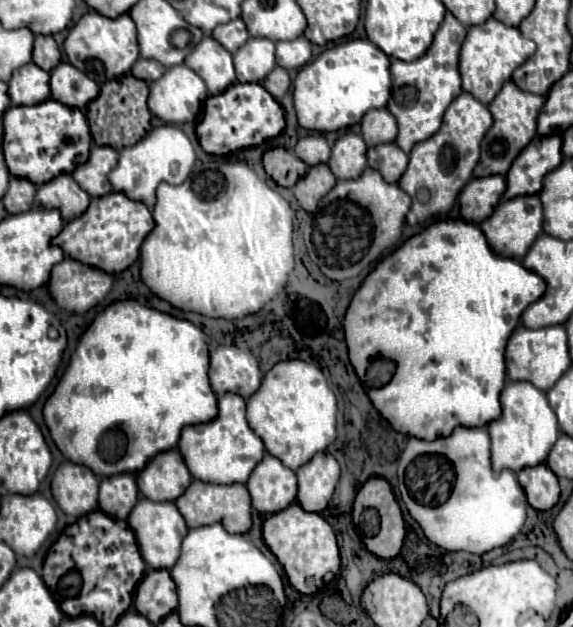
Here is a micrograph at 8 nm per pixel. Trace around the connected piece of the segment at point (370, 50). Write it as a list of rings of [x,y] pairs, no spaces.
[[[370,40],[342,42],[324,50],[316,60],[300,68],[294,80],[294,108],[298,122],[306,130],[334,132],[344,130],[362,120],[372,108],[384,108],[390,98],[390,60]]]

